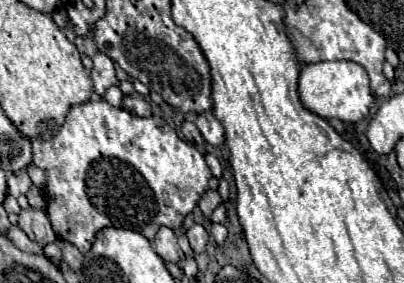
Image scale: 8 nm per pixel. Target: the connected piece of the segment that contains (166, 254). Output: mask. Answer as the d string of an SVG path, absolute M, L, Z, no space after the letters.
M160 228L154 242L152 242L156 254L164 260L164 262L180 262L182 258L182 252L180 252L180 246L178 246L178 238L174 234L172 228Z

